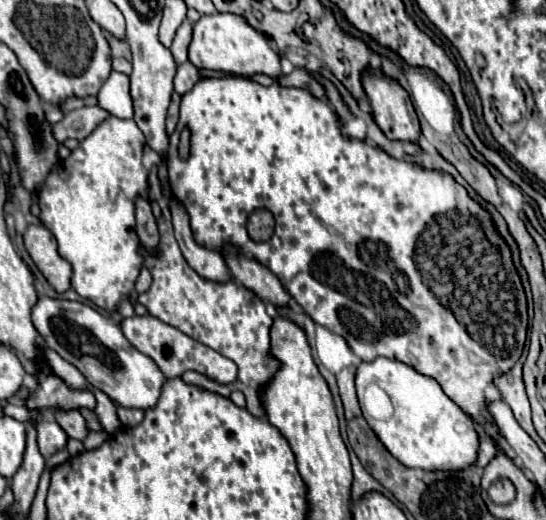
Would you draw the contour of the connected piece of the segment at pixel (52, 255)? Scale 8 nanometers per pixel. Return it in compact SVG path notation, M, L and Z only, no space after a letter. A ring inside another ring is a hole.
M31 224L23 234L23 242L25 242L25 248L31 260L41 270L41 274L47 278L47 282L57 292L69 290L71 264L57 254L57 242L53 234L41 224Z

